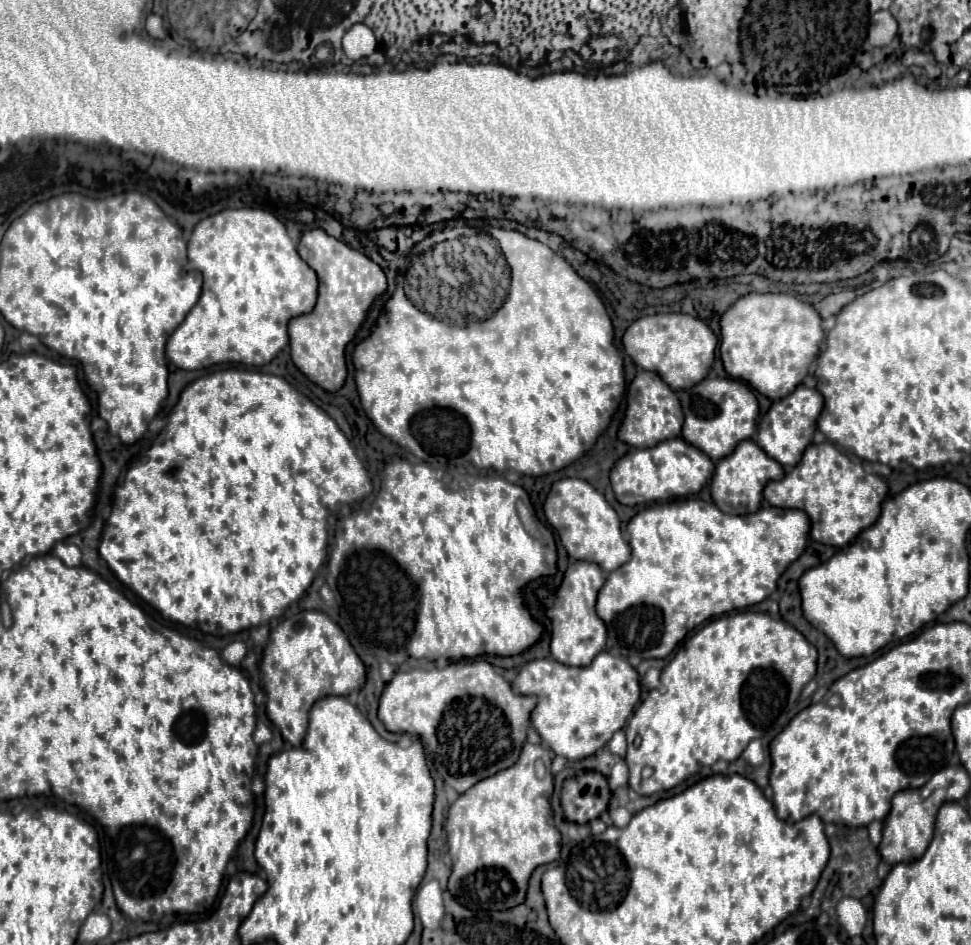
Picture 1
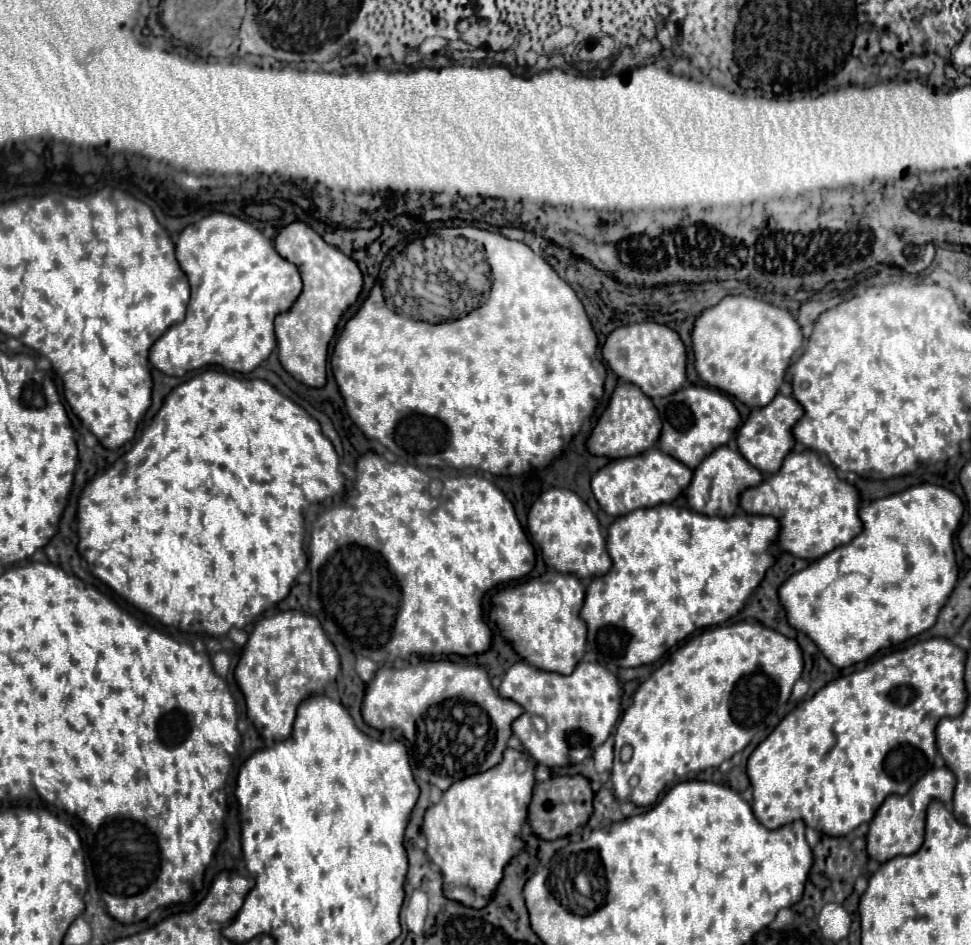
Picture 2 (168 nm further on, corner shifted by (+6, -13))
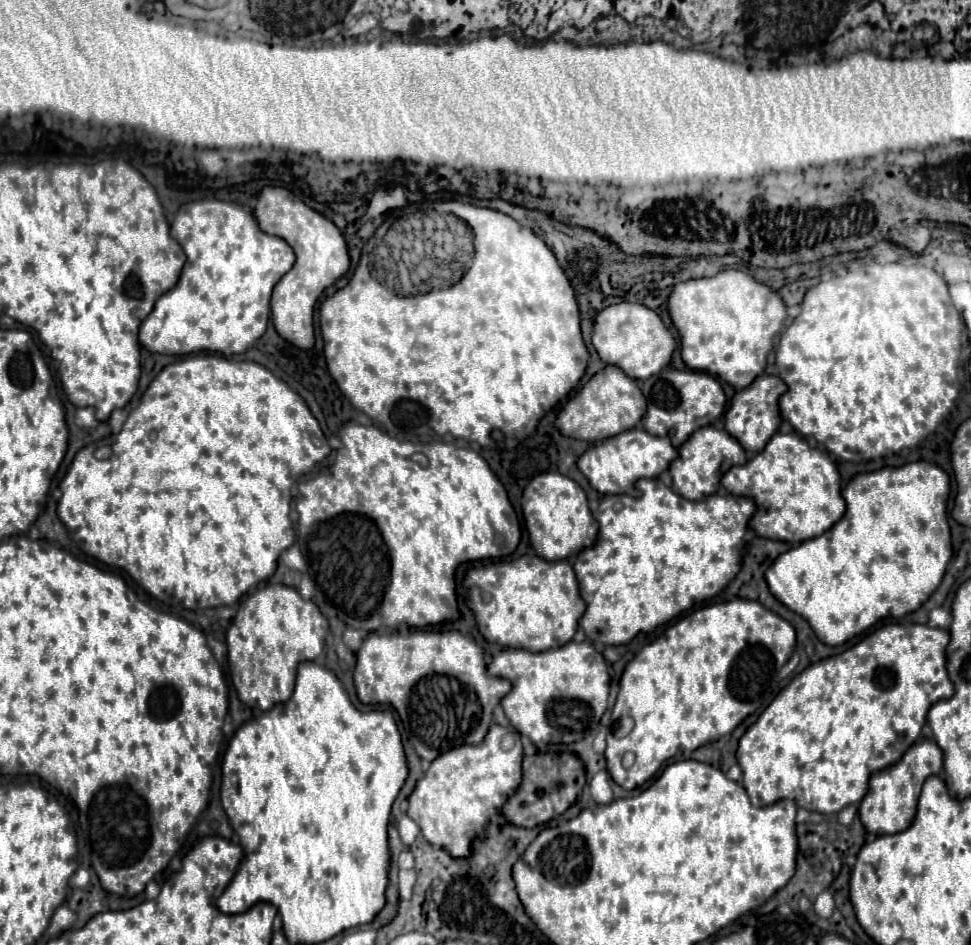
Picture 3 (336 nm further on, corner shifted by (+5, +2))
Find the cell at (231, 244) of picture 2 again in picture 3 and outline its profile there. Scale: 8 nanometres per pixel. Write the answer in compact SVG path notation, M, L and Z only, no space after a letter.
M223 200L183 204L171 224L171 236L183 246L187 260L177 284L157 298L151 314L143 320L139 328L139 344L149 352L161 354L219 352L223 356L233 356L251 348L267 328L273 286L295 264L293 248L285 240L261 232L247 210Z

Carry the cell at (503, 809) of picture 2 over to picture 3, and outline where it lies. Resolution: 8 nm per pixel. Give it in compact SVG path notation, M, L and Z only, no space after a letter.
M491 724L481 744L461 744L461 748L443 752L417 780L407 798L407 816L419 824L425 840L445 848L455 858L463 858L471 852L473 838L483 832L487 820L499 814L499 808L521 784L523 746L517 740L511 750L503 750L501 738L505 734L505 726Z

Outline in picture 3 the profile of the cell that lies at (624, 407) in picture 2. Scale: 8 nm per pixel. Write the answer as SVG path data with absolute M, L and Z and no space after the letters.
M605 366L569 398L569 402L557 414L555 426L563 436L595 442L595 440L605 440L609 436L615 436L617 432L635 428L641 422L645 408L647 402L641 390L637 388L635 380L627 378L625 372L621 372L621 368L617 366Z

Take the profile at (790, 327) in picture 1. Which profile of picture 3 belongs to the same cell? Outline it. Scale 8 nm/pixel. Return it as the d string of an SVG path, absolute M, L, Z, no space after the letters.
M723 270L711 278L675 284L667 310L681 338L685 366L717 376L737 390L747 388L765 370L773 338L787 318L781 296L741 270Z

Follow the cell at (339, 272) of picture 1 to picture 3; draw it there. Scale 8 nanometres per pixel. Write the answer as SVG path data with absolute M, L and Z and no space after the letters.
M265 186L257 196L253 216L257 220L259 230L283 238L297 256L293 268L273 288L270 300L271 322L287 342L299 348L311 348L315 344L311 320L315 300L327 286L331 286L339 276L349 270L347 244L339 228L331 220L311 210L287 188Z

